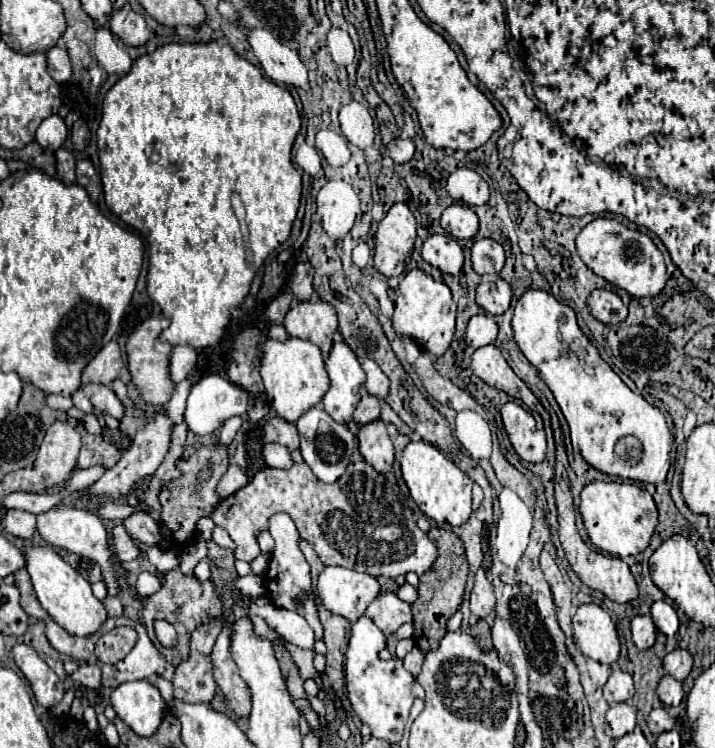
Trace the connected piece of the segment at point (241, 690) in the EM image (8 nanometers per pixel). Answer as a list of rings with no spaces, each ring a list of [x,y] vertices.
[[[227,620],[213,646],[213,670],[215,670],[215,680],[227,698],[227,704],[233,708],[237,716],[247,718],[251,712],[251,692],[245,680],[239,676],[237,664],[233,662],[231,634],[233,634],[231,620]]]

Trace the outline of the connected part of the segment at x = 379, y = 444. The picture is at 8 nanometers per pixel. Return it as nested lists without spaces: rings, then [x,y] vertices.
[[[373,420],[363,424],[357,434],[359,450],[363,458],[381,474],[389,472],[393,466],[393,442],[387,434],[383,420]]]

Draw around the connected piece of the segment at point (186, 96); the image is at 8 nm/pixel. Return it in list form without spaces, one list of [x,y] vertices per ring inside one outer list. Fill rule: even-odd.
[[[185,42],[185,44],[163,44],[153,54],[139,56],[131,70],[121,76],[115,86],[105,94],[103,118],[97,130],[97,147],[100,162],[100,177],[105,192],[105,204],[127,224],[137,228],[149,244],[149,274],[147,292],[161,312],[171,320],[169,328],[163,330],[161,340],[177,346],[191,344],[201,350],[215,346],[225,334],[225,326],[231,320],[229,310],[239,306],[249,292],[251,280],[265,258],[283,244],[289,234],[301,202],[301,174],[291,162],[291,148],[301,130],[301,114],[295,106],[289,90],[267,80],[257,66],[243,60],[231,46],[227,50],[217,42]]]

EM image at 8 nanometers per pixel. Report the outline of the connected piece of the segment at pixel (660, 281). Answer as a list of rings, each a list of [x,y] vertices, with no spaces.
[[[595,218],[593,222],[589,222],[577,236],[577,252],[589,270],[593,270],[607,282],[627,290],[635,298],[657,296],[665,288],[667,270],[659,248],[647,234],[631,230],[617,220]]]

